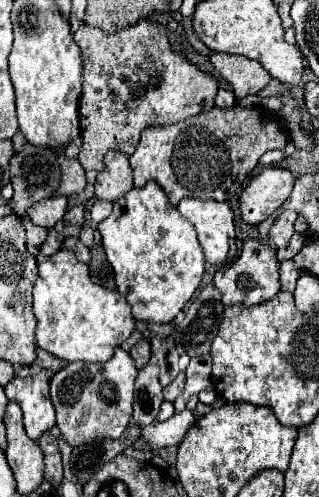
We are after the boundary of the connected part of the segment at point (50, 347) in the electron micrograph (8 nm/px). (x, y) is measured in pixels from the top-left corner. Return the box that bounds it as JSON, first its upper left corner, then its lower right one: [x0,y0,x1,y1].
[32,248,136,362]

